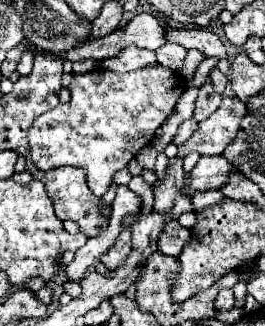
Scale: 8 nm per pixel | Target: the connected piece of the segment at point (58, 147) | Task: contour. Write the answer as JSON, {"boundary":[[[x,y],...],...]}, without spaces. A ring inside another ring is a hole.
{"boundary":[[[162,64],[144,66],[138,70],[126,72],[126,74],[114,74],[108,70],[104,70],[104,72],[92,70],[86,74],[74,72],[72,82],[68,86],[68,90],[72,94],[68,106],[54,108],[34,120],[34,124],[28,132],[30,158],[36,164],[36,168],[40,168],[40,170],[54,170],[58,166],[84,168],[88,174],[90,190],[96,192],[96,196],[104,196],[112,182],[112,174],[116,170],[126,168],[128,162],[136,156],[136,152],[152,142],[156,130],[172,114],[176,100],[184,92],[184,86],[186,86],[186,80]]]}

